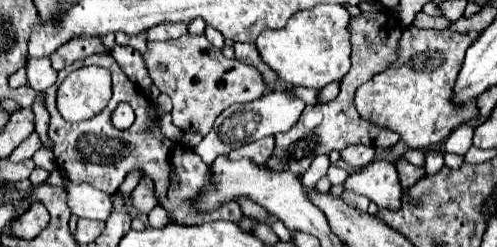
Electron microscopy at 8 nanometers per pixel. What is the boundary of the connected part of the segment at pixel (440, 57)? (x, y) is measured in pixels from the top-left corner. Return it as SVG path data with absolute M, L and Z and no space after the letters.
M408 26L402 30L398 58L384 72L364 82L356 92L356 108L364 120L390 128L400 134L408 148L426 150L450 132L478 118L476 101L460 106L452 102L456 76L462 68L464 54L478 34L458 34L452 30L422 30Z

